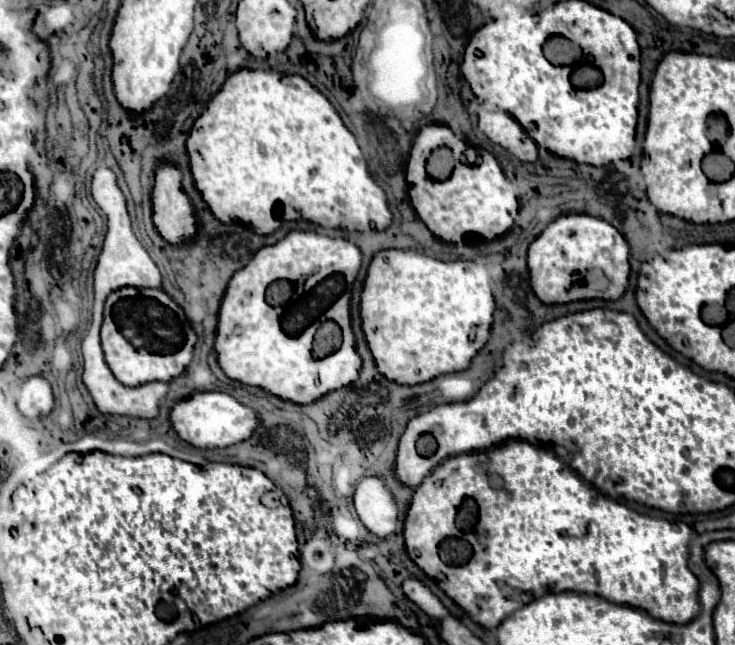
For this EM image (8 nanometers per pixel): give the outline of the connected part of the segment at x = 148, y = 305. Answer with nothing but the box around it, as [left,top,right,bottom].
[101,288,197,386]

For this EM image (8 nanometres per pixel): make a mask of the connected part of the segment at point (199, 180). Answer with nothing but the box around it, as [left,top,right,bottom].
[187,68,393,236]

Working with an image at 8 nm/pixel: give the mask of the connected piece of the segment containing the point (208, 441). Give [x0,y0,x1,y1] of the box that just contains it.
[171,392,259,448]

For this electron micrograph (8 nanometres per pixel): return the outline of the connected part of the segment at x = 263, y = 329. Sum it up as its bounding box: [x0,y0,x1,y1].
[215,230,363,404]

